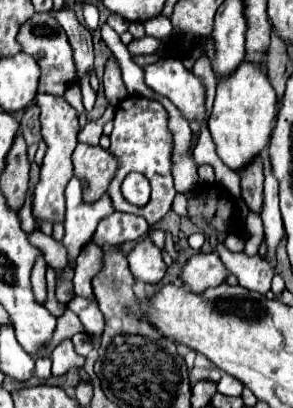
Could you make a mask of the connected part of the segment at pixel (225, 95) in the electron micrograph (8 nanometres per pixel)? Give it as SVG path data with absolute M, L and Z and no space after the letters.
M243 62L225 82L217 84L217 96L209 116L209 132L225 166L239 172L261 154L269 144L269 134L273 130L275 104L277 98L273 86L269 84L265 70L255 64Z

